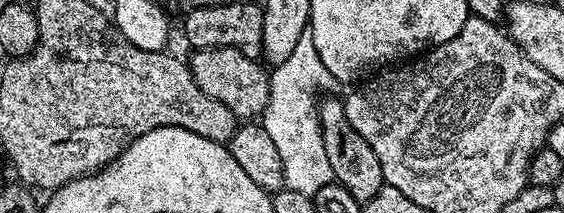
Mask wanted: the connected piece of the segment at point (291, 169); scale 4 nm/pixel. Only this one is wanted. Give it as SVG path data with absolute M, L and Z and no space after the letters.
M303 37L290 58L271 71L268 83L270 96L262 115L262 125L270 140L274 140L278 156L282 156L284 186L294 192L314 196L334 180L320 131L320 111L316 98L319 90L334 86L334 80L316 55L311 37Z

